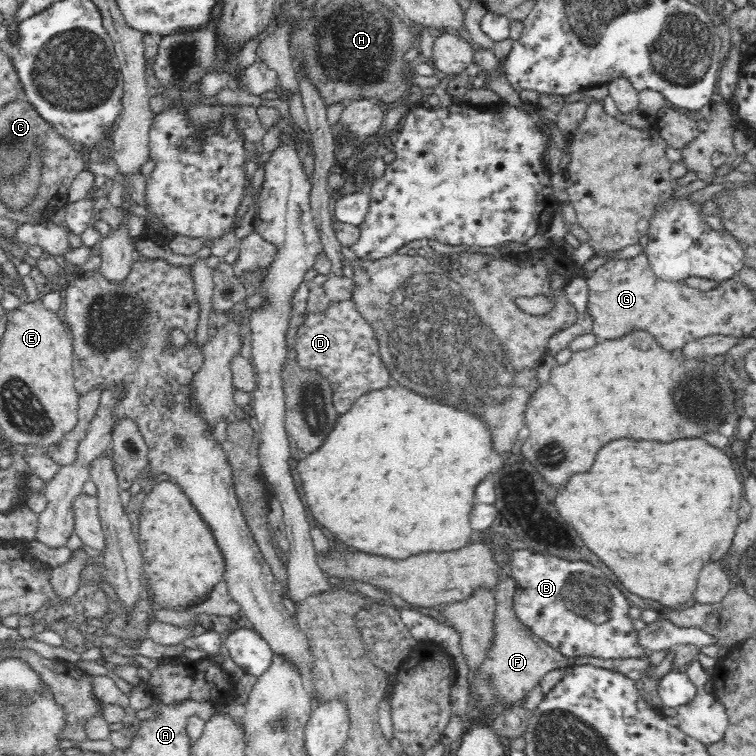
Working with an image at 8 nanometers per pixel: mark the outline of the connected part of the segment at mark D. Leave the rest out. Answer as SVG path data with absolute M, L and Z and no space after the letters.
M350 298L341 301L330 301L325 309L309 314L304 322L296 330L294 352L296 353L295 363L302 371L314 372L330 383L332 389L332 406L334 411L340 415L350 412L352 406L360 396L375 389L386 388L390 382L389 370L386 369L379 352L379 342L374 327L369 320L356 307L355 302Z

